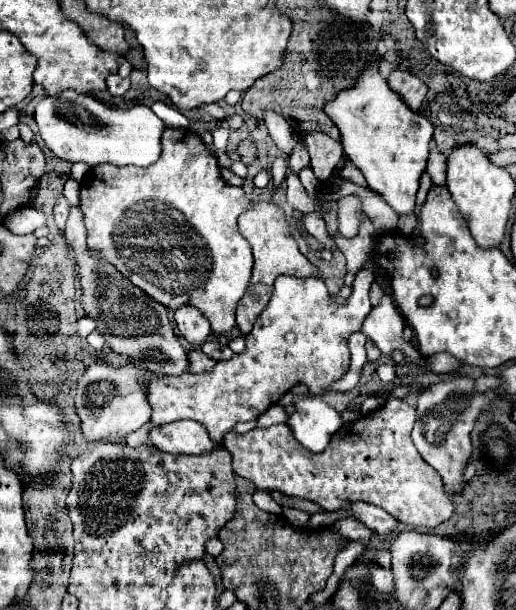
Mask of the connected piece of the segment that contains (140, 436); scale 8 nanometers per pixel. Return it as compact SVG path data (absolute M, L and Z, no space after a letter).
M358 271L352 284L352 295L346 303L334 303L322 279L292 279L278 277L274 293L266 305L266 311L254 323L254 329L246 337L246 349L240 355L232 355L228 361L218 361L210 373L184 373L178 377L154 375L146 367L132 361L130 355L116 351L98 351L96 359L112 367L136 367L142 371L140 385L146 387L146 399L152 407L152 417L136 433L128 435L130 447L150 445L148 431L172 421L192 419L205 425L210 438L218 444L236 423L258 419L268 407L280 401L296 383L306 383L310 393L326 393L328 385L340 379L350 367L348 337L362 329L368 311L372 309L368 299L372 271Z

